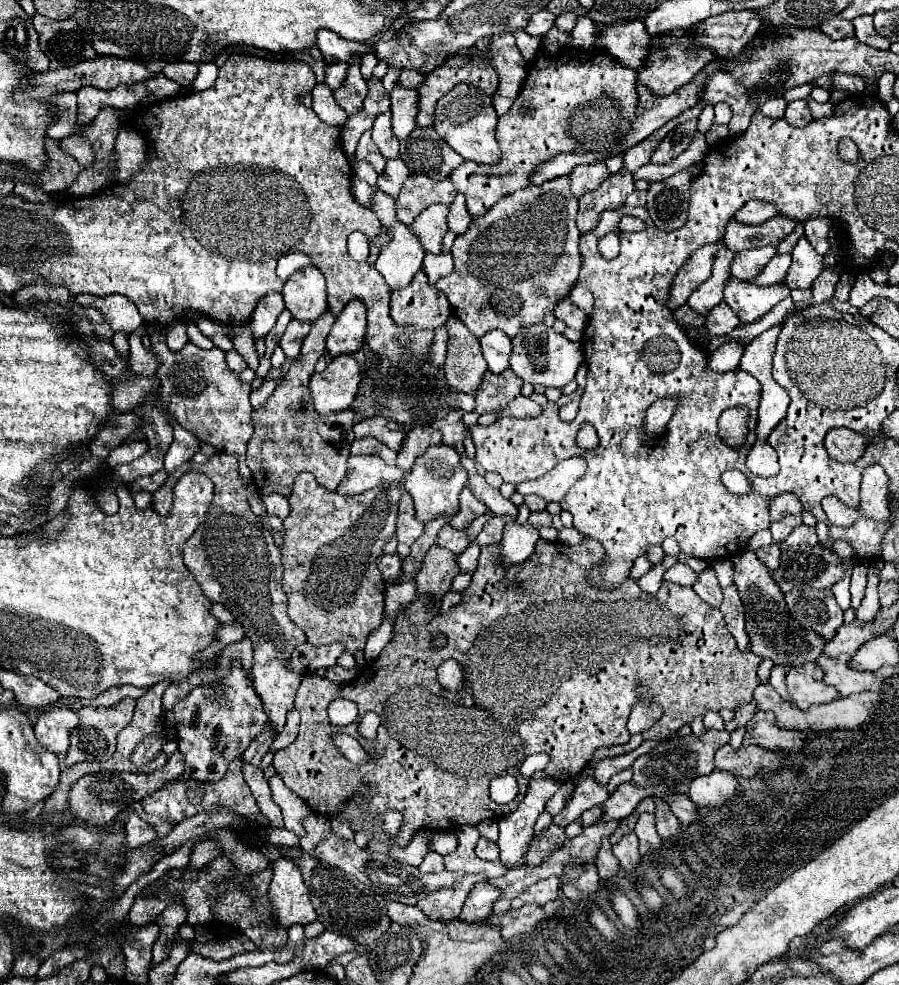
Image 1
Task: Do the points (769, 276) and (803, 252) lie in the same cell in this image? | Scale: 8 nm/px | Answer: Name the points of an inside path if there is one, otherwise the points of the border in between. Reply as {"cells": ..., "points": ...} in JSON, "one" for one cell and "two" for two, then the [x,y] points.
{"cells":"two","points":[[782,283],[782,281],[785,279],[789,266],[791,266],[792,264],[791,253]]}

